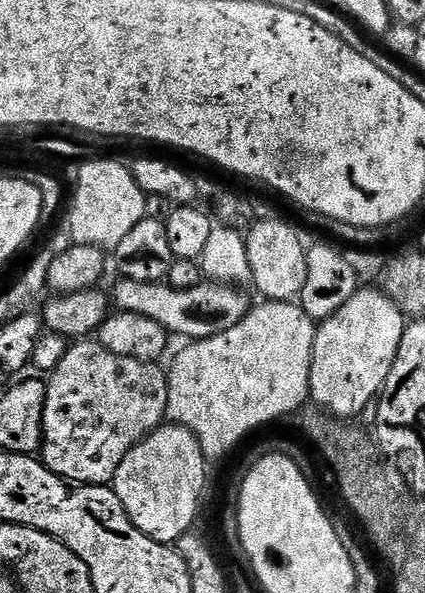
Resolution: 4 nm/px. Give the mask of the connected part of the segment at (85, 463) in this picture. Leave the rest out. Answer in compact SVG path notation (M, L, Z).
M97 340L71 344L64 359L48 375L40 460L57 477L76 485L110 485L124 455L167 420L168 373L161 364L112 355Z

